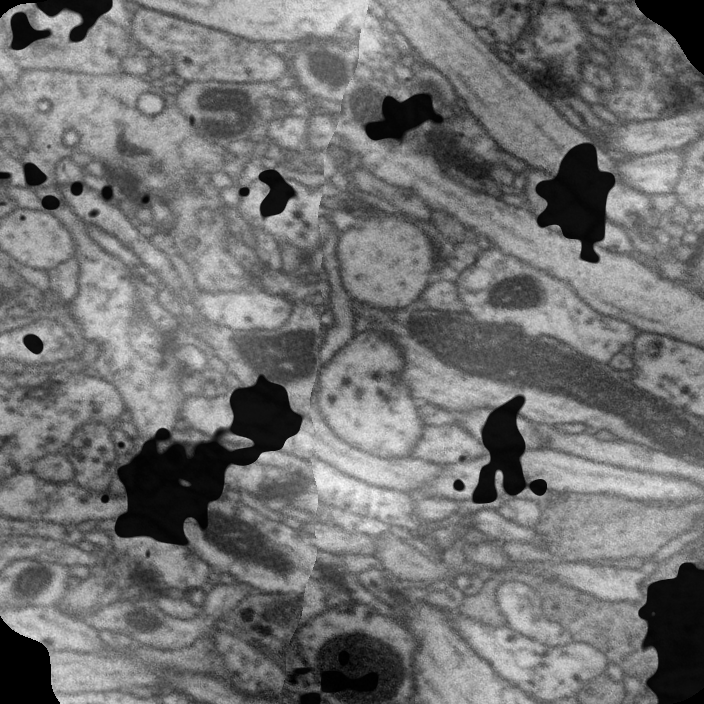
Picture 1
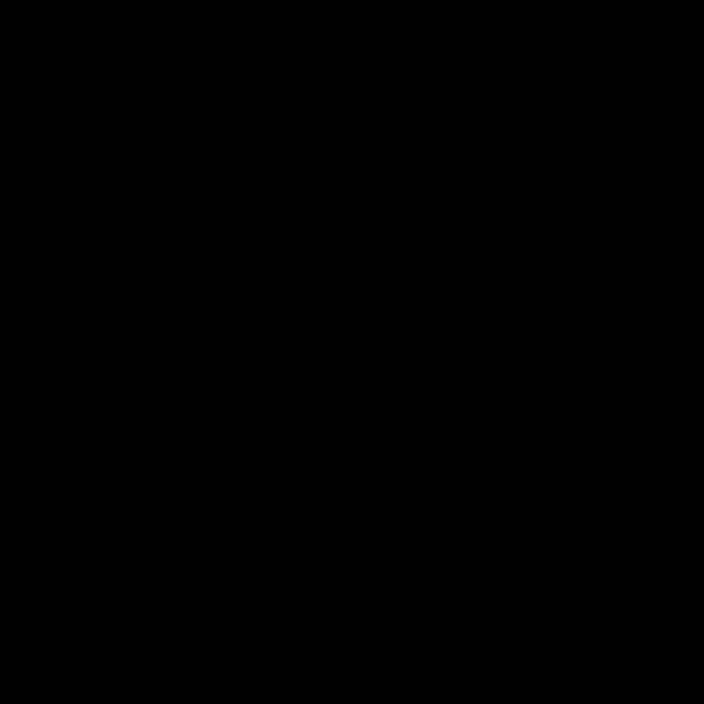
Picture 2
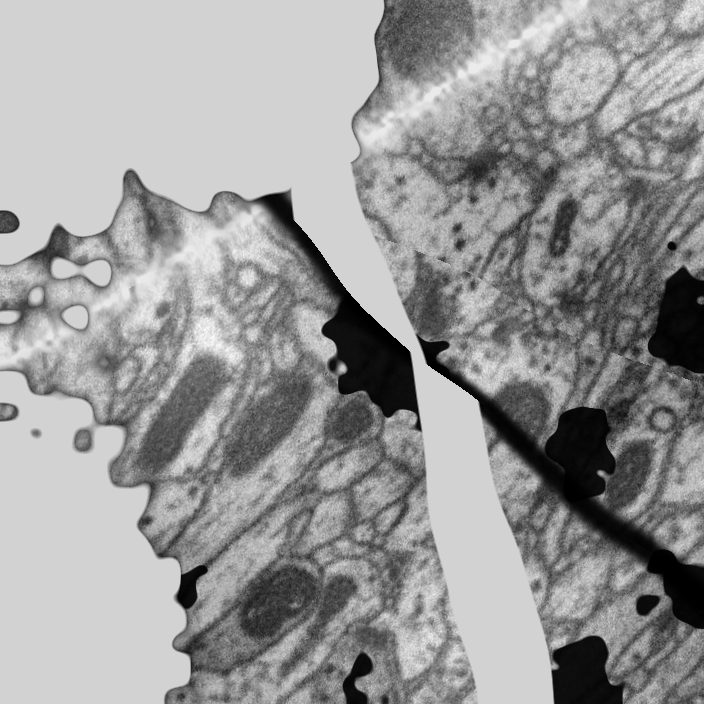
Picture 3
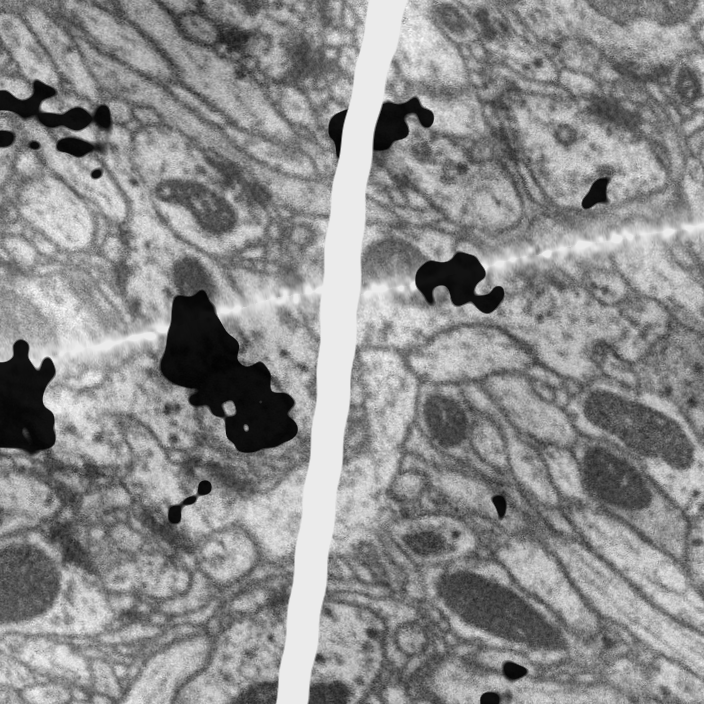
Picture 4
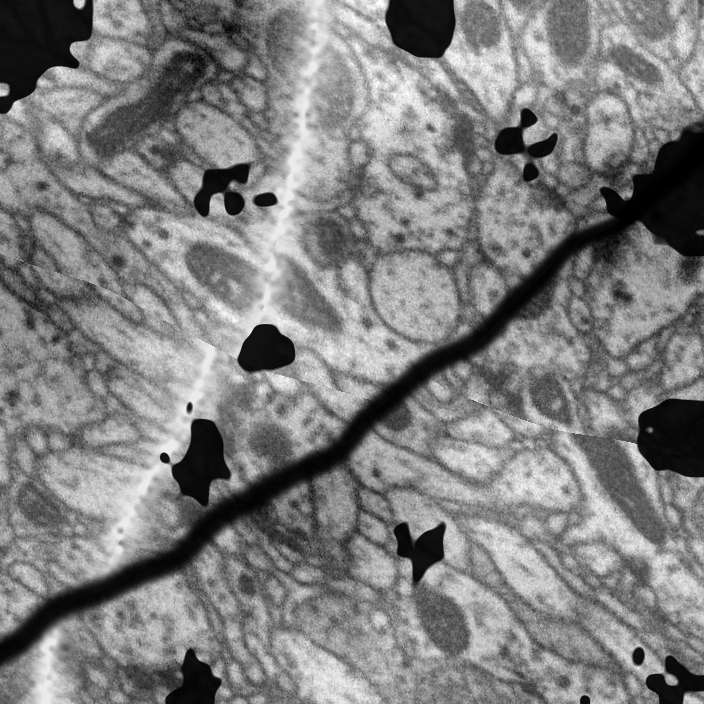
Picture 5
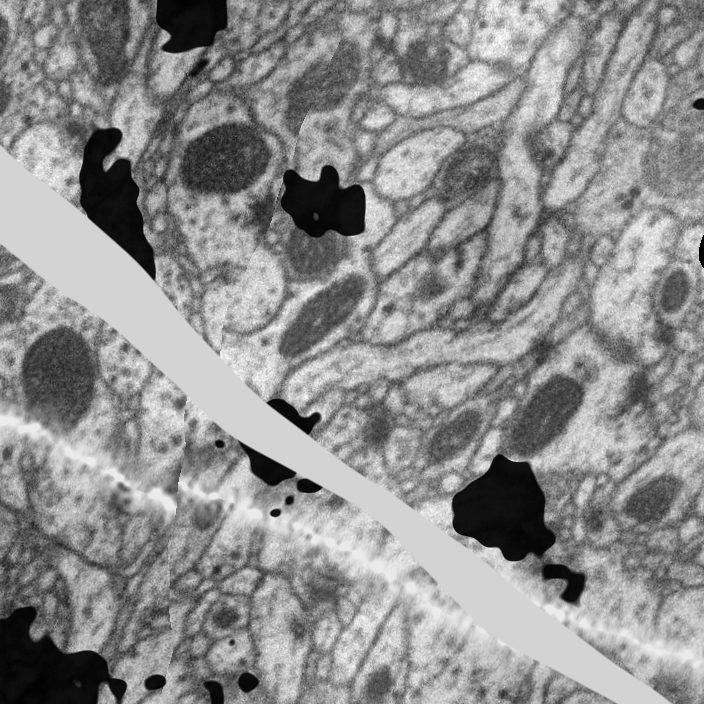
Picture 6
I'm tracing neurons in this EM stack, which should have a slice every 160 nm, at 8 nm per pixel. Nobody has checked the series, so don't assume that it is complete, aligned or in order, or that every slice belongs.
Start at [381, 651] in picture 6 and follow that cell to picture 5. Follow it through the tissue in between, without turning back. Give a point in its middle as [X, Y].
[206, 559]

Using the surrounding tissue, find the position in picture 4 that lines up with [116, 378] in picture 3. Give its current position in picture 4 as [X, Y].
[409, 648]

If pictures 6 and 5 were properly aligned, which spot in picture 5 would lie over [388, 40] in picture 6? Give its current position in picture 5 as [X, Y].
[248, 29]

